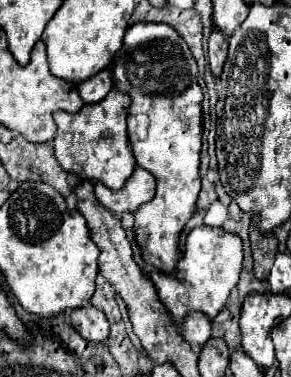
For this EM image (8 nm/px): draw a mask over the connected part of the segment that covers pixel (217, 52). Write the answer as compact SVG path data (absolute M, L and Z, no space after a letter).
M213 28L211 36L209 36L209 68L215 78L221 76L225 56L227 56L227 38L221 36L221 32L217 28Z

